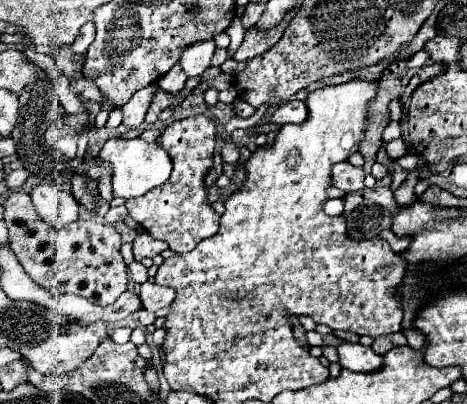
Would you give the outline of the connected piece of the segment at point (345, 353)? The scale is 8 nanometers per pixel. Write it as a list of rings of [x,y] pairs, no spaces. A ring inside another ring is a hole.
[[[344,341],[338,347],[340,355],[340,365],[350,371],[360,371],[360,373],[374,373],[380,371],[384,365],[384,357],[374,353],[372,347],[364,347],[360,343],[348,343]]]

